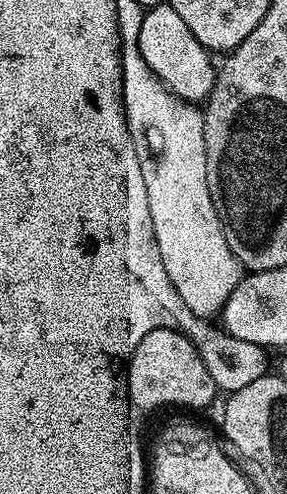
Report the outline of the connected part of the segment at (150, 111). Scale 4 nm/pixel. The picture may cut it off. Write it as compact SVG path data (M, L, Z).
M141 58L141 60L122 60L122 101L126 103L126 121L136 146L136 158L140 158L140 175L144 177L144 190L148 190L148 210L152 214L152 226L156 234L156 242L160 246L160 258L164 262L164 270L168 270L168 278L174 287L174 295L184 298L188 310L192 310L196 315L206 318L211 315L209 312L215 311L217 313L225 307L226 300L232 294L234 288L237 287L239 281L242 280L244 269L228 246L226 231L222 229L222 220L218 217L218 211L212 202L212 194L208 190L208 170L206 169L206 151L204 150L204 122L202 121L203 113L199 109L197 112L194 109L197 107L193 103L178 99L169 88L162 92L167 84L161 77L154 80L157 73L150 76L153 70L151 69L146 72L148 62L142 64L143 61L144 58Z

